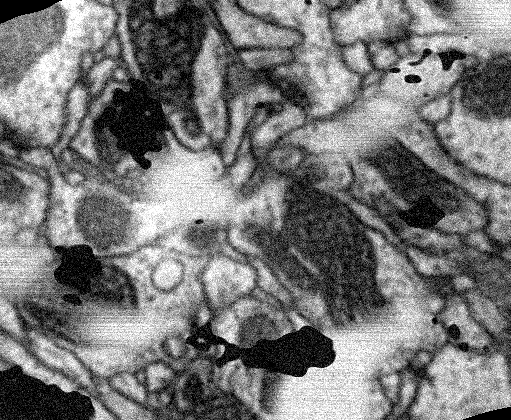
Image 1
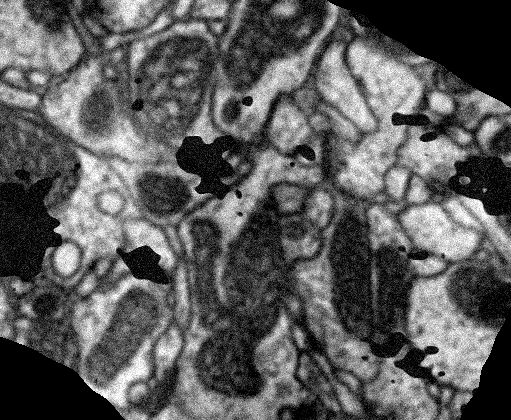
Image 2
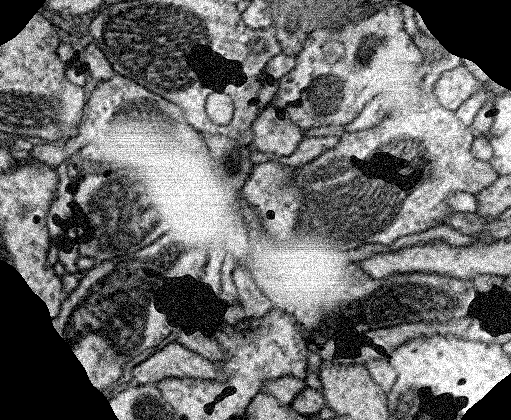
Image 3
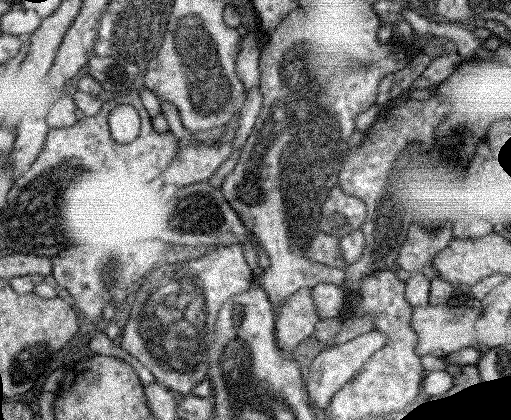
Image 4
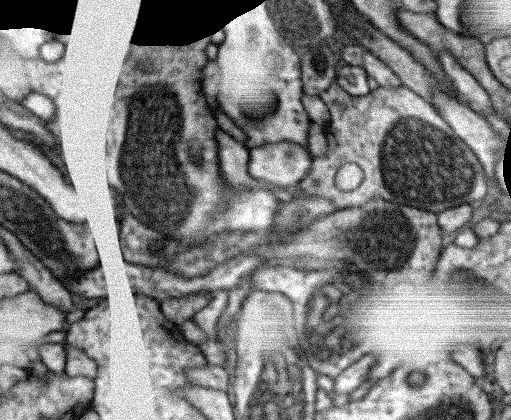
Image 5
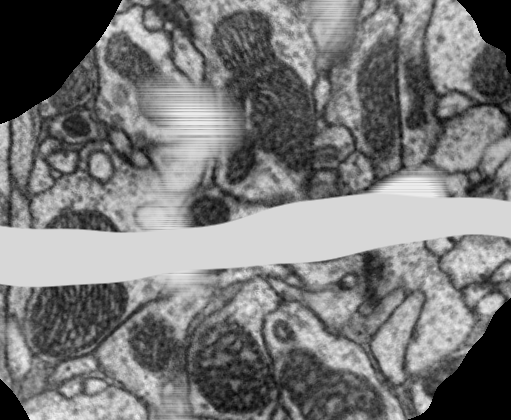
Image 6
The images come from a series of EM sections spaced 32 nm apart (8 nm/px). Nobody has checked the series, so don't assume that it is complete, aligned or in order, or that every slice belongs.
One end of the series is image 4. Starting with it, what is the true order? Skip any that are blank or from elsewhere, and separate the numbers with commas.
4, 2, 6, 1, 3, 5

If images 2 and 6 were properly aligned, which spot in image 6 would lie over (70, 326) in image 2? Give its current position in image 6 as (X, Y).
(95, 99)

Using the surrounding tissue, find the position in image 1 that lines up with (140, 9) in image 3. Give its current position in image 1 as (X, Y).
(52, 326)

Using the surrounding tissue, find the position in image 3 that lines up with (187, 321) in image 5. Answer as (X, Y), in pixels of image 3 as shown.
(241, 307)

